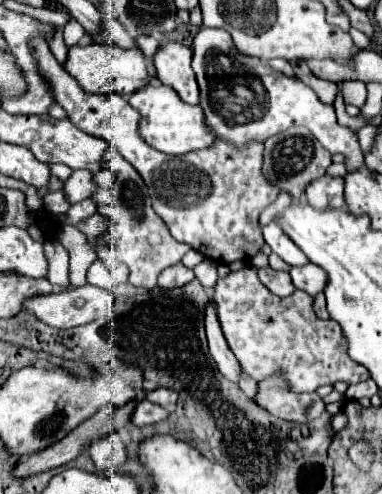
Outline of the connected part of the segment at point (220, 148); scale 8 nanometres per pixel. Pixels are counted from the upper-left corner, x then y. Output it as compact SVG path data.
M44 38L32 42L32 54L36 54L36 64L40 64L40 72L48 78L48 86L52 86L52 98L56 98L56 104L66 110L68 120L80 130L104 138L138 170L148 186L152 208L160 214L178 242L190 244L202 256L212 258L218 264L250 260L262 252L264 238L258 218L278 196L278 190L262 176L262 142L248 142L244 150L236 150L236 146L228 146L228 142L214 142L208 150L184 156L158 152L140 138L140 114L128 106L126 98L120 94L86 94L56 62Z

